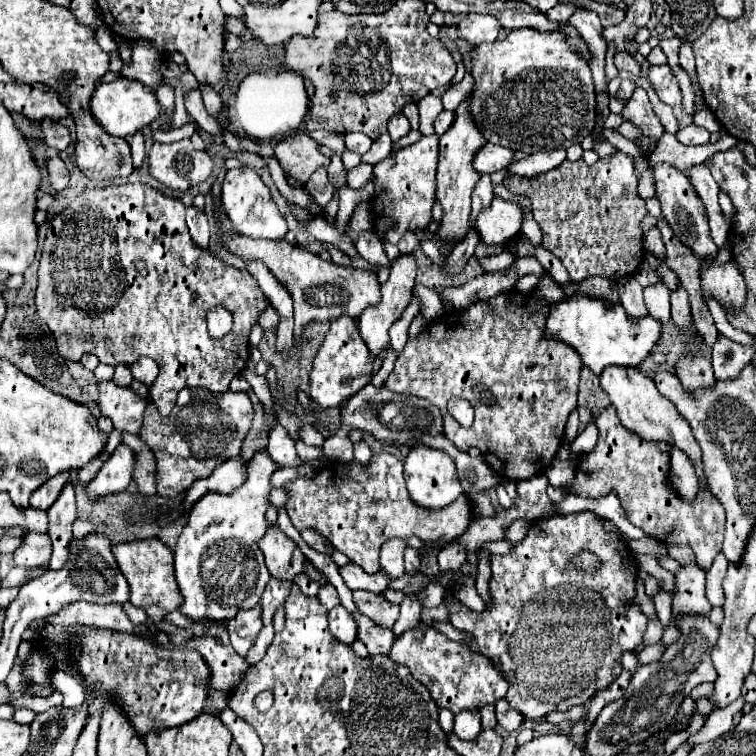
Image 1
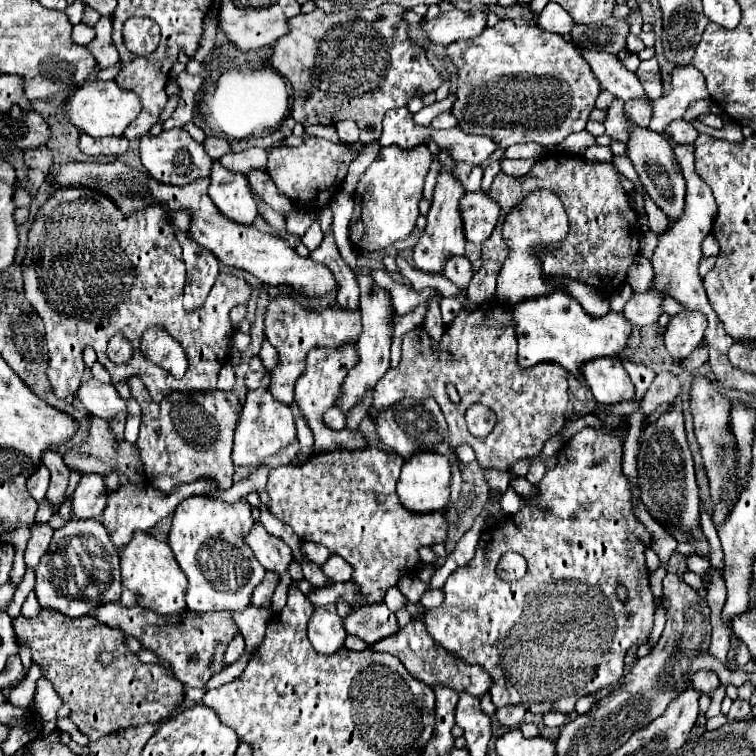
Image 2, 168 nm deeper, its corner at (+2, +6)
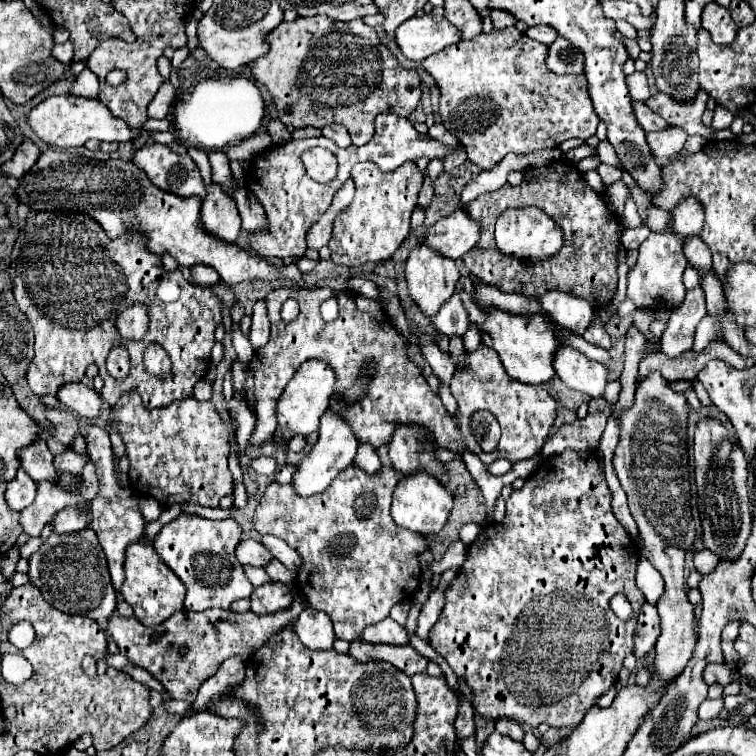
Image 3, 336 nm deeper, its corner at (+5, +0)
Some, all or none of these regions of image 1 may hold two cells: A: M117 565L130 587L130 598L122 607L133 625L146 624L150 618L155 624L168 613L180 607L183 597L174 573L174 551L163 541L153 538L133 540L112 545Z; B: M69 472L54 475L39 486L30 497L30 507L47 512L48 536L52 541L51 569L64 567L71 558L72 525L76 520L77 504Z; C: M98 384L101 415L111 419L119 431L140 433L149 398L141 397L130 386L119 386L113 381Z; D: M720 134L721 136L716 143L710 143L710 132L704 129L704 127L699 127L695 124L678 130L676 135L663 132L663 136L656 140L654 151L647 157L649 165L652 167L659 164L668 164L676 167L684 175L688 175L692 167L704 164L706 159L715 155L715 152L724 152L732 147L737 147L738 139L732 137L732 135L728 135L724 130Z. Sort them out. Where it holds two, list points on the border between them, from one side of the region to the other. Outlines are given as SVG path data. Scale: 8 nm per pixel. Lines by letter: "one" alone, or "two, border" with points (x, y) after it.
A: two, border (128, 601), (142, 608), (150, 617)
B: two, border (69, 481), (58, 497), (46, 509), (47, 511)
C: one
D: two, border (676, 135), (676, 138), (684, 144), (698, 145), (709, 143)

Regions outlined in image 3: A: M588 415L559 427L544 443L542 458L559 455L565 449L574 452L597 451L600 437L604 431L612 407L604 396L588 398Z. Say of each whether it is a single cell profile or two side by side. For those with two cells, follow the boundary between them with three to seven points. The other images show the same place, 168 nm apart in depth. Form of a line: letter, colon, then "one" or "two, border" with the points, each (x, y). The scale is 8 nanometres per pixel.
A: one

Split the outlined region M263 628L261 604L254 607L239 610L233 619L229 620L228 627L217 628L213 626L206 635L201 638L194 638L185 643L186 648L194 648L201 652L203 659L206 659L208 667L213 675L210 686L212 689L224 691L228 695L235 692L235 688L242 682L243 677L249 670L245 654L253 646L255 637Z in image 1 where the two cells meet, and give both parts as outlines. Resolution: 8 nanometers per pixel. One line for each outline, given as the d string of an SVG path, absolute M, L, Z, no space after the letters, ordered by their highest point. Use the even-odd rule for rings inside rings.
M261 604L239 610L237 615L229 620L226 631L228 631L231 646L238 655L245 657L261 628L263 628Z
M213 626L206 635L189 640L184 646L201 652L213 675L211 688L224 691L228 695L235 692L235 688L249 670L250 665L245 657L238 655L231 646L226 628Z

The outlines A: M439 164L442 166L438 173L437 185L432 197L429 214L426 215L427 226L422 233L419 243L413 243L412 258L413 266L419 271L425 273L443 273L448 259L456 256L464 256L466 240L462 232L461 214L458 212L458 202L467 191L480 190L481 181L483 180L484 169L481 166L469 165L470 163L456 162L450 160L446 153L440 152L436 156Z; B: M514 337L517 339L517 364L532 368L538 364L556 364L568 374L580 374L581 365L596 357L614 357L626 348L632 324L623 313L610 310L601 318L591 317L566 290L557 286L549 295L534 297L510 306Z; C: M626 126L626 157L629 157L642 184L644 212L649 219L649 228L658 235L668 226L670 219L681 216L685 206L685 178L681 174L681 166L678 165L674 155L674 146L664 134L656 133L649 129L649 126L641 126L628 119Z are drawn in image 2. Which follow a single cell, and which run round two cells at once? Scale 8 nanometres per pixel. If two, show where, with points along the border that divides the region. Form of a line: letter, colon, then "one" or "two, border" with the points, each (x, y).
A: two, border (456, 162), (451, 167), (451, 173), (464, 189)
B: one
C: two, border (643, 191), (648, 194), (654, 204), (669, 219)

